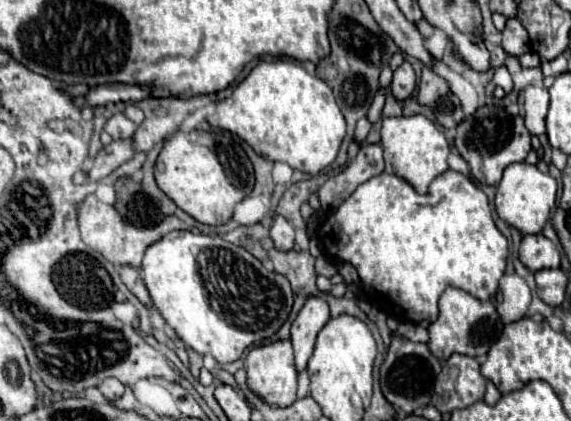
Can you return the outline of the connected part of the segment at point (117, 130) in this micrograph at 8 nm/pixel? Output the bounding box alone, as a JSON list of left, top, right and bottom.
[105,114,137,140]

